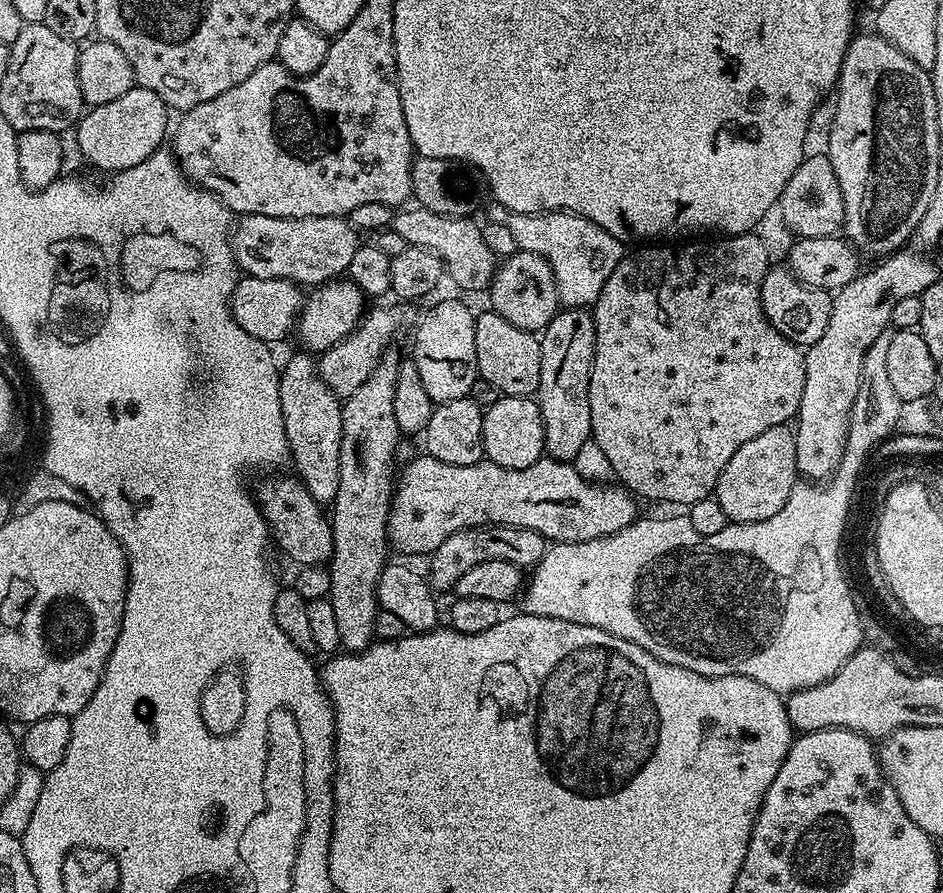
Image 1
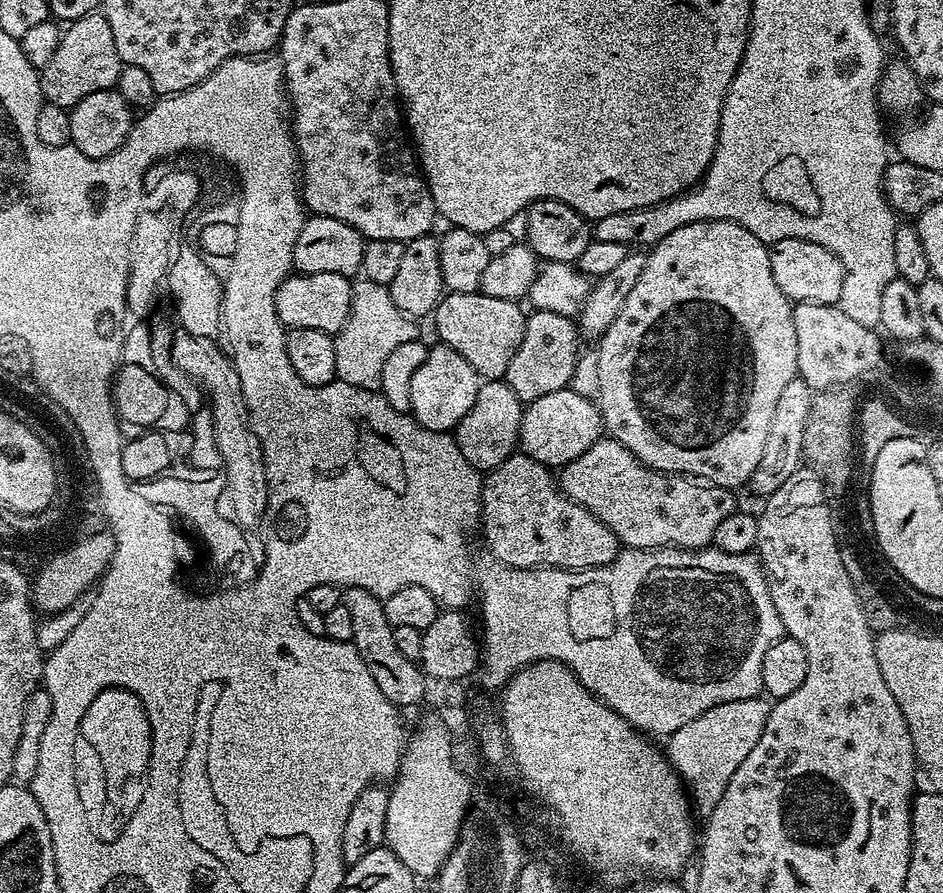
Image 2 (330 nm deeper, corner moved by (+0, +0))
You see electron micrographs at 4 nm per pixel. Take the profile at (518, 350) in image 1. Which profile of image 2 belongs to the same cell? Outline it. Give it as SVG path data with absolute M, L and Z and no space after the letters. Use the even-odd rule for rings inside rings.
M482 291L448 292L440 297L434 313L439 343L458 350L484 380L503 380L506 366L522 342L526 312L520 307L515 300L490 298Z

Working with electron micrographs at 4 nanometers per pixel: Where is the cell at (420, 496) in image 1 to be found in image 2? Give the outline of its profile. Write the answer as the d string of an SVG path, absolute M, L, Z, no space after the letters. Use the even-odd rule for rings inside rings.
M601 438L586 450L586 454L578 454L574 462L564 465L558 472L558 487L568 499L578 502L594 518L598 518L612 531L624 548L686 548L699 550L707 548L714 538L714 529L722 518L737 511L738 504L727 488L709 486L704 482L679 474L656 472L648 468L626 446L611 438Z

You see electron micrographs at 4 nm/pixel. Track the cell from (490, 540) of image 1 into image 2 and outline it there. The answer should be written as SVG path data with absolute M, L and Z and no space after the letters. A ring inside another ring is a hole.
M523 454L508 456L483 477L478 520L484 523L484 540L496 555L493 557L510 568L601 568L611 564L622 550L620 541L603 522L560 491L549 468Z

